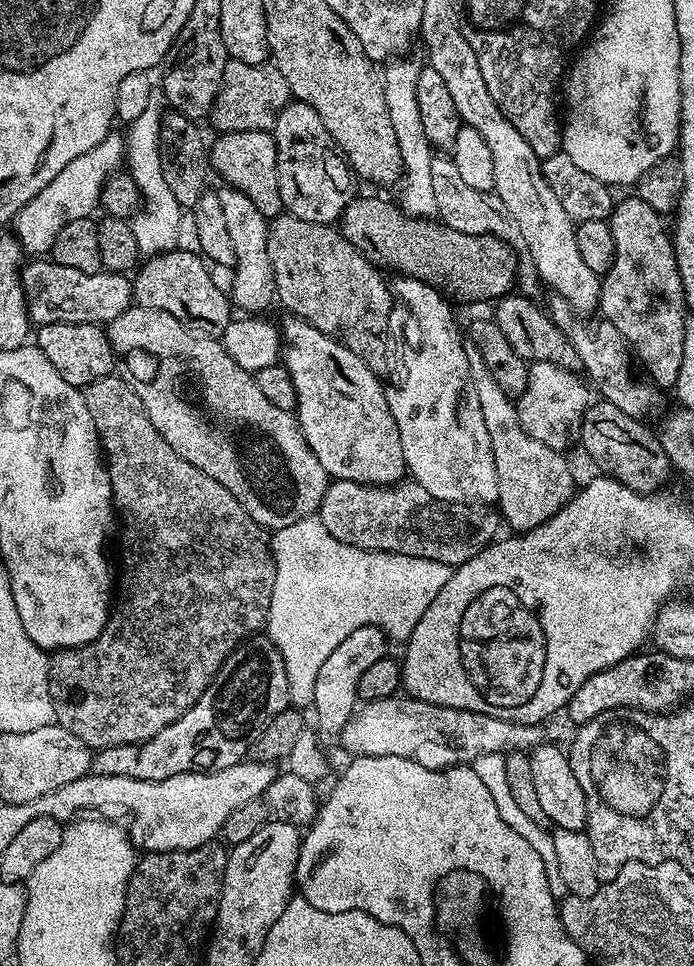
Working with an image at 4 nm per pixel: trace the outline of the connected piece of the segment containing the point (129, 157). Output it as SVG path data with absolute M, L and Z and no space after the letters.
M154 84L150 90L150 103L142 110L138 118L129 123L125 131L125 159L129 175L140 189L142 207L131 219L134 236L143 257L160 255L173 251L177 247L178 228L184 213L174 194L168 188L162 170L160 155L160 132L164 110L164 87Z

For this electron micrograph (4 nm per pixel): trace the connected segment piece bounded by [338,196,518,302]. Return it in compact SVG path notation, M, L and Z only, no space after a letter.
M372 196L352 199L338 221L338 228L373 264L384 270L393 268L400 276L426 282L443 290L453 301L495 302L501 296L509 295L518 280L517 249L504 240L491 234L466 234L436 218L419 220L416 216L407 216L402 209L392 208L388 200L375 200Z

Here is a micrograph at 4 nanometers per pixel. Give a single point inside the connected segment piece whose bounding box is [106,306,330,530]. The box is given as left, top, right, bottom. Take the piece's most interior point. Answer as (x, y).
(210, 410)

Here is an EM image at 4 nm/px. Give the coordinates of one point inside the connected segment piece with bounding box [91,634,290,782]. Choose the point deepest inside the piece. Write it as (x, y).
(251, 687)

